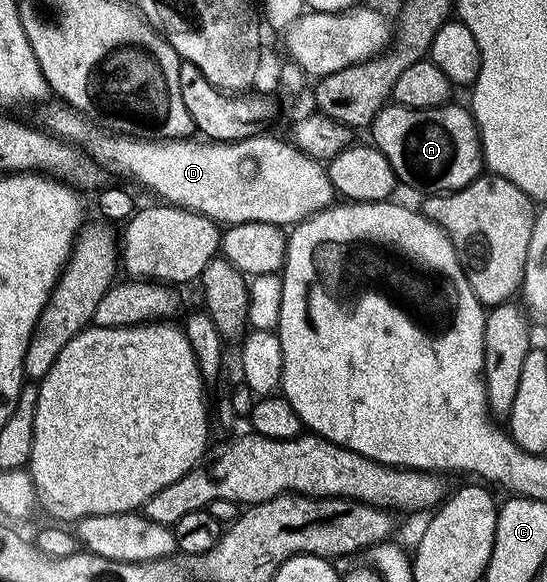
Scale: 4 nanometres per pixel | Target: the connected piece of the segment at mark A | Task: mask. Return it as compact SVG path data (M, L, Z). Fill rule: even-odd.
M392 101L372 118L371 142L384 154L386 161L390 161L390 169L394 169L397 180L403 186L405 183L408 187L421 187L424 193L457 191L479 179L485 170L484 150L480 147L478 120L472 116L471 110L467 106L452 106L414 109Z

